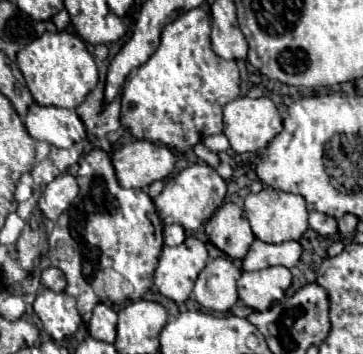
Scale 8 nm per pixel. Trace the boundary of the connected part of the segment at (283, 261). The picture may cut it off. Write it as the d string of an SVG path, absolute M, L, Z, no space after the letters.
M256 240L246 258L242 260L242 270L252 272L252 270L264 270L270 266L286 266L292 268L296 266L300 258L300 244L298 242L282 242L282 244L266 244L262 240Z

